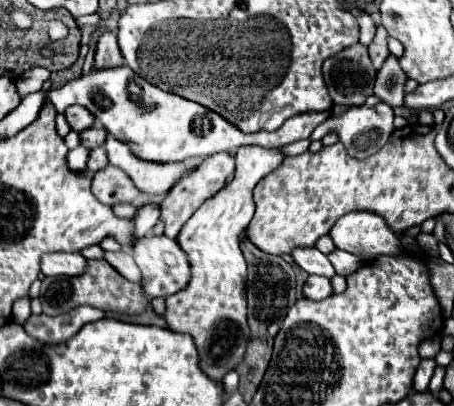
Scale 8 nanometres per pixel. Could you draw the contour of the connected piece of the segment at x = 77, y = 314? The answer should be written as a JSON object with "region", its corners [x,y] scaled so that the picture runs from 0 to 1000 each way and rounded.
{"region":[[[172,754],[145,773],[128,778],[101,778],[101,773],[70,773],[57,788],[53,813],[84,833],[97,847],[137,847],[150,833],[159,833],[185,798],[229,783],[233,768],[207,759],[207,754]]]}

